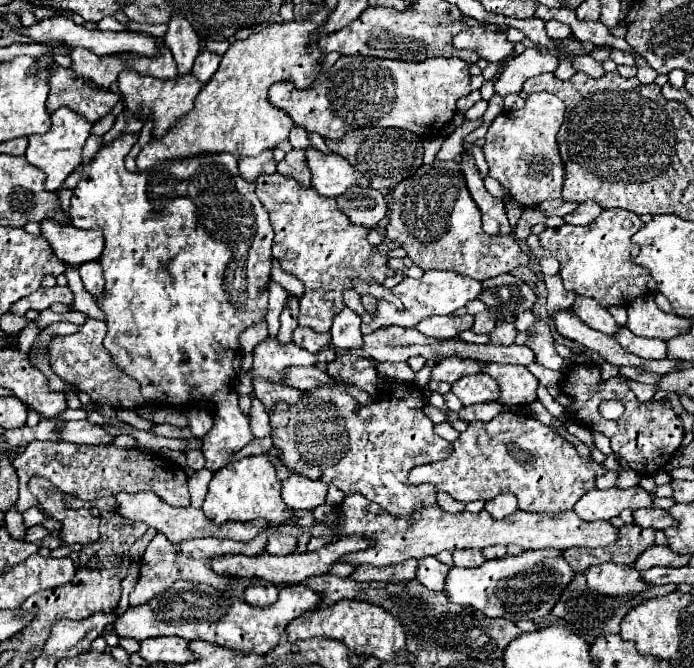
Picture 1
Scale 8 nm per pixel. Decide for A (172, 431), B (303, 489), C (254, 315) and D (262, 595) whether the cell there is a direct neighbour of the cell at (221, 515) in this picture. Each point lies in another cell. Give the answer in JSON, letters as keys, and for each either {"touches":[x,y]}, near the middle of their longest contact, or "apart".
{"A":"apart","B":{"touches":[283,498]},"C":{"touches":[221,466]},"D":"apart"}

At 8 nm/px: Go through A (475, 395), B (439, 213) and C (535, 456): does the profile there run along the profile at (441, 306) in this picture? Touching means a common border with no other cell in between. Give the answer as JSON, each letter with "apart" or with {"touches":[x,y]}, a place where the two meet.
{"A":"apart","B":{"touches":[455,273]},"C":"apart"}

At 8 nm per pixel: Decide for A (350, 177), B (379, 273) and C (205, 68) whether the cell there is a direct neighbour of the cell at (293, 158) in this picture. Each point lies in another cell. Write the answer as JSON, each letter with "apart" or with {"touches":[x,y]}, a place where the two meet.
{"A":{"touches":[308,168]},"B":{"touches":[293,179]},"C":"apart"}

